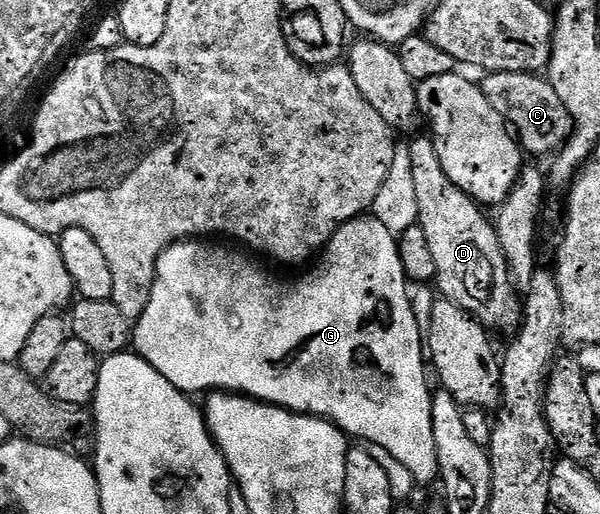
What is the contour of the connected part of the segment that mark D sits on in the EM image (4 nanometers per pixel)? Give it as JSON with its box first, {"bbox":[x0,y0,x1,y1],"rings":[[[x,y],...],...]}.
{"bbox":[408,137,523,331],"rings":[[[432,137],[416,138],[408,143],[408,148],[415,179],[415,196],[419,199],[417,225],[423,228],[427,241],[431,243],[437,273],[435,286],[440,297],[461,306],[486,328],[516,331],[523,318],[523,302],[516,294],[518,291],[509,273],[496,225],[490,219],[488,222],[486,211],[468,198],[449,179],[447,172],[443,172]]]}

